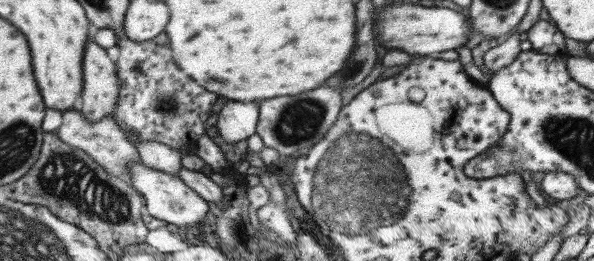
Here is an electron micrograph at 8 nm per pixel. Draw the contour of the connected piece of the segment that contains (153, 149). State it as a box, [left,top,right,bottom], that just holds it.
[132,136,181,177]

